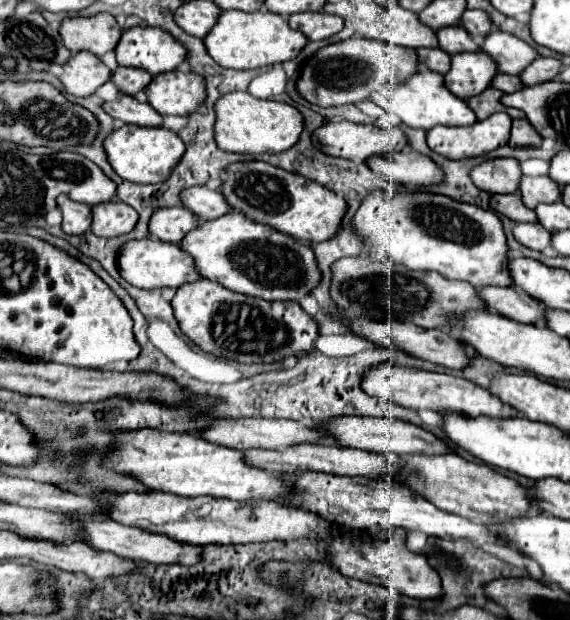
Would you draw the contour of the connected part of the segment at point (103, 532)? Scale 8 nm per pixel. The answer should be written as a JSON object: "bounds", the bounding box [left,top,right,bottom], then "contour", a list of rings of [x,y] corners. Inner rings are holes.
{"bounds":[85,518,201,564],"contour":[[[89,518],[89,520],[85,520],[85,524],[89,524],[89,546],[91,548],[103,550],[103,552],[113,552],[113,554],[125,556],[129,560],[145,560],[145,562],[153,562],[153,564],[169,564],[169,562],[195,564],[195,562],[199,562],[201,546],[181,544],[163,534],[151,534],[151,532],[139,530],[139,528],[127,528],[113,520]]]}

